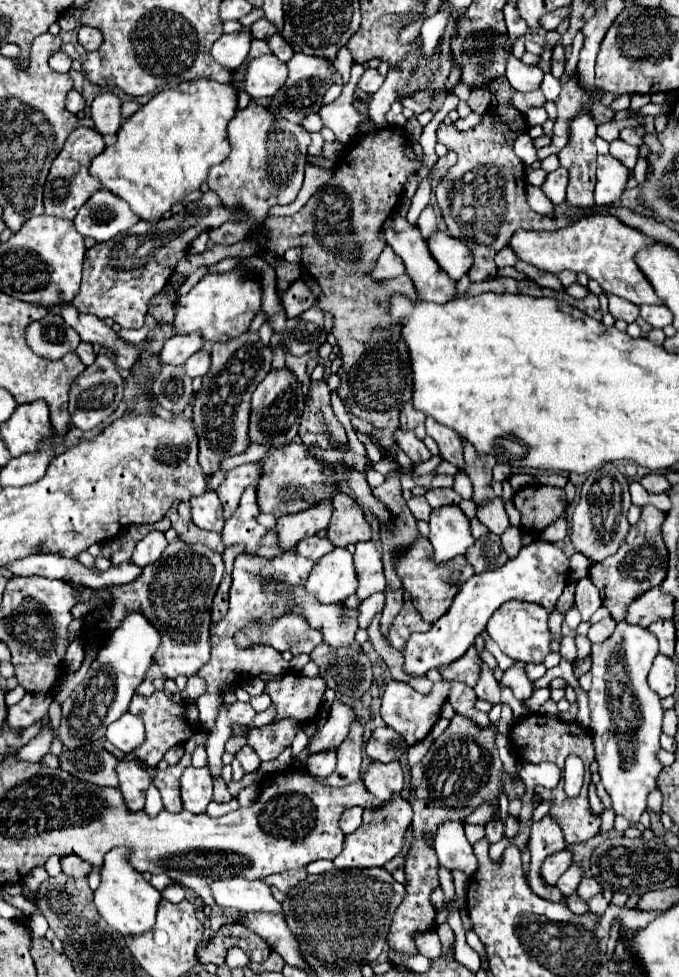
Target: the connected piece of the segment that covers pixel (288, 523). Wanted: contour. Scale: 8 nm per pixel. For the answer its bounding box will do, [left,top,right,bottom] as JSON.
[276,498,332,550]

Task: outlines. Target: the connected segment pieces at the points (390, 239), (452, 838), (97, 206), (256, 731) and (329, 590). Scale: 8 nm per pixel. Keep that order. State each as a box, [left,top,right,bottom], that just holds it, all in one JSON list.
[[384,214,456,304],[434,822,478,876],[74,190,136,242],[248,720,300,760],[304,548,358,604]]

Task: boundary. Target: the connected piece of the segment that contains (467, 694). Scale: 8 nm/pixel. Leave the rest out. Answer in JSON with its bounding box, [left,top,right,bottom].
[448,682,490,728]

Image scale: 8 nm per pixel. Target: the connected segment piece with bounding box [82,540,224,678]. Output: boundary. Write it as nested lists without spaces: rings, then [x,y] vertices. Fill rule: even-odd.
[[[184,540],[170,542],[164,554],[154,564],[142,570],[140,578],[130,584],[116,586],[110,594],[100,592],[102,604],[84,618],[84,644],[102,644],[104,636],[108,636],[108,632],[118,626],[118,622],[128,610],[140,610],[162,634],[162,644],[154,654],[154,660],[164,672],[164,676],[176,678],[178,674],[196,674],[200,666],[208,662],[210,656],[210,606],[222,580],[222,574],[224,562],[218,552],[202,544],[186,544]]]

